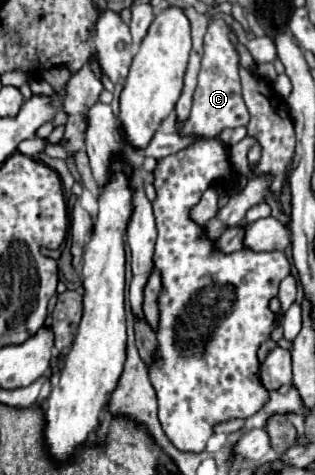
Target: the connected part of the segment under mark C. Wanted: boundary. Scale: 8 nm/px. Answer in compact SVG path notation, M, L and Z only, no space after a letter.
M215 19L207 33L205 33L205 53L203 53L203 61L201 61L201 71L199 71L199 83L197 83L197 89L193 93L193 105L191 105L191 113L189 117L183 121L183 123L175 123L175 131L179 135L193 135L193 143L165 159L159 159L157 161L157 167L155 167L155 191L157 191L157 197L153 201L153 213L155 213L155 221L157 221L157 243L155 243L155 253L153 253L153 265L161 271L161 283L163 283L163 291L159 295L159 329L157 329L157 349L155 349L155 357L153 357L153 363L147 367L149 369L149 379L157 391L157 399L159 399L159 421L167 433L167 437L171 439L171 443L181 449L181 451L191 451L191 453L199 453L205 449L209 437L213 435L213 427L217 423L223 423L223 421L229 421L229 419L235 419L235 417L251 417L255 415L257 411L261 411L265 407L265 403L269 401L269 391L261 385L261 363L257 359L257 349L259 345L269 339L271 331L275 329L275 313L269 309L269 301L273 297L277 297L277 291L279 291L279 283L281 279L285 279L291 271L291 263L287 259L285 253L279 253L279 251L273 251L273 253L257 253L257 251L249 251L249 249L241 249L241 251L235 251L235 253L223 253L223 251L217 251L215 249L215 241L207 239L207 229L197 225L191 217L189 217L189 211L191 207L195 207L201 199L201 195L211 187L211 185L221 185L221 187L233 187L237 185L237 179L239 179L239 173L233 169L231 161L229 161L229 153L227 153L227 145L223 141L219 141L219 133L223 129L233 129L233 127L241 127L241 125L247 125L249 123L249 115L247 115L247 107L243 103L243 97L241 97L241 83L239 83L239 57L237 57L237 51L235 47L231 45L229 37L227 37L227 23L223 19Z

